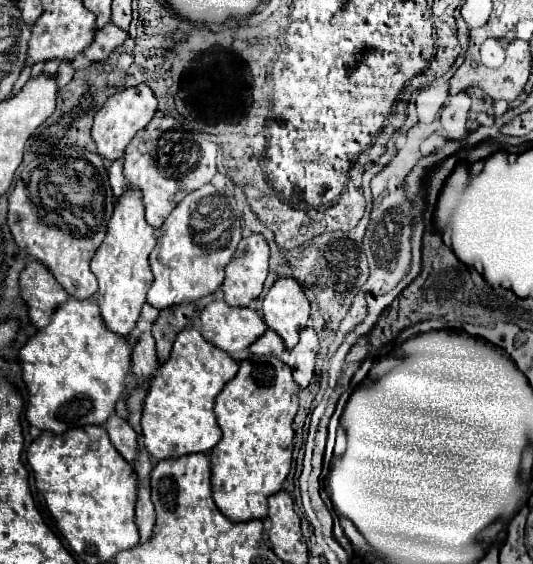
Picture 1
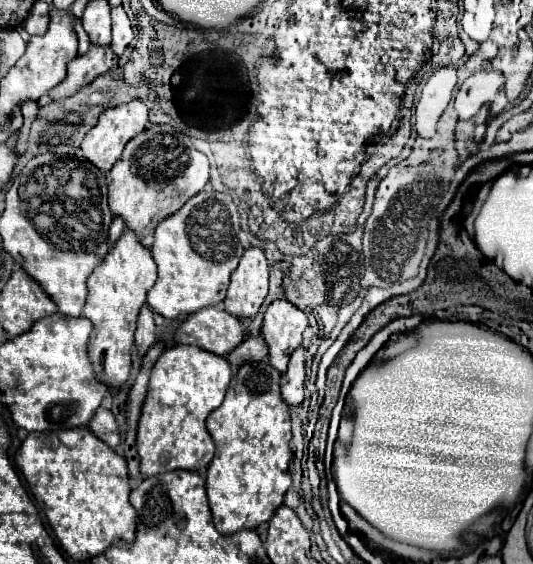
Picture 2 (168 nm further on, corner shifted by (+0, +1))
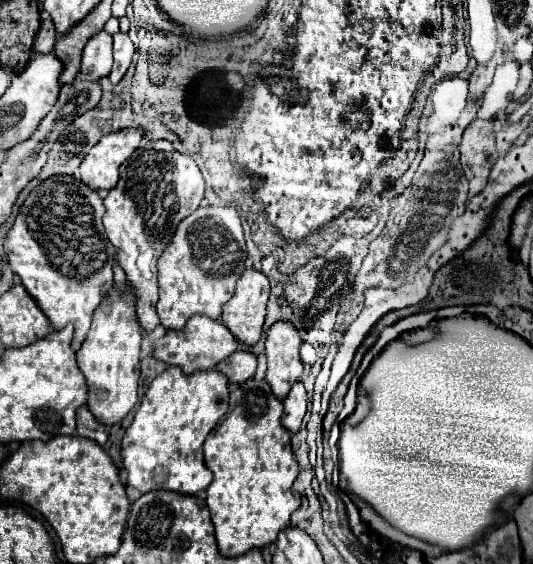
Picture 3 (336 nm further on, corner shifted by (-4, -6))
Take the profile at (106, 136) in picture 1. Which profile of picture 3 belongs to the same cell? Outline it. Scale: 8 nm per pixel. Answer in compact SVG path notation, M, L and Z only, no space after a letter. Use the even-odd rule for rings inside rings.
M140 126L104 134L80 164L82 180L98 190L114 188L118 182L120 164L128 156L132 156L132 152L140 146L142 138L144 130Z

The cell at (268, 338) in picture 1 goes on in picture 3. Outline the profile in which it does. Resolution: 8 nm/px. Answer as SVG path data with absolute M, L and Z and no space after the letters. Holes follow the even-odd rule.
M242 350L242 352L234 352L232 356L228 356L228 358L218 366L218 370L224 372L230 382L242 384L242 382L246 382L248 378L254 376L256 366L258 366L256 354Z

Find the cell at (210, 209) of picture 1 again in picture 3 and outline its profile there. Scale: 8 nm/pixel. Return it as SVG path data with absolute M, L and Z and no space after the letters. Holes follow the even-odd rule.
M200 206L194 214L184 218L158 260L160 300L156 312L162 326L180 330L194 314L220 318L222 306L232 298L236 282L244 272L244 256L246 242L236 208Z

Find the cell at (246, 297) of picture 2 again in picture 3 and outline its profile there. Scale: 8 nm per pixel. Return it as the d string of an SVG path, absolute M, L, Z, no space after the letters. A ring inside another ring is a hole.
M246 268L236 284L234 296L224 304L222 322L244 344L256 344L262 336L270 282L264 272Z

